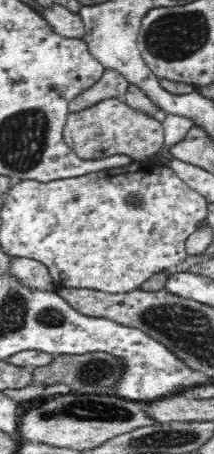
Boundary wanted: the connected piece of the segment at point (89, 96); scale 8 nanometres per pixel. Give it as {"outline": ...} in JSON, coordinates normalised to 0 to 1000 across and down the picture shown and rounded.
{"outline":[[[495,150],[435,189],[402,194],[327,225],[327,247],[397,242],[397,238],[444,233],[467,220],[565,216],[593,203],[603,183],[556,156]]]}

